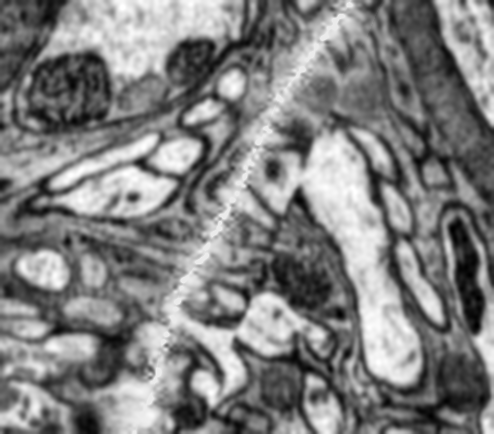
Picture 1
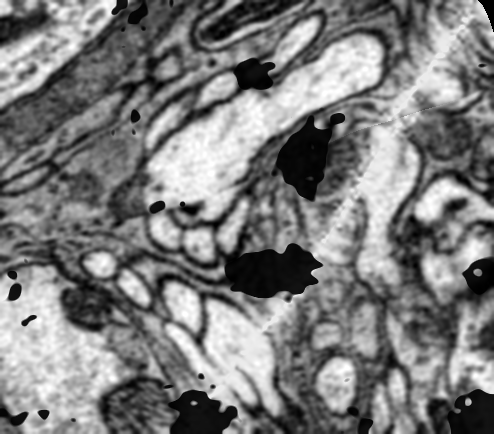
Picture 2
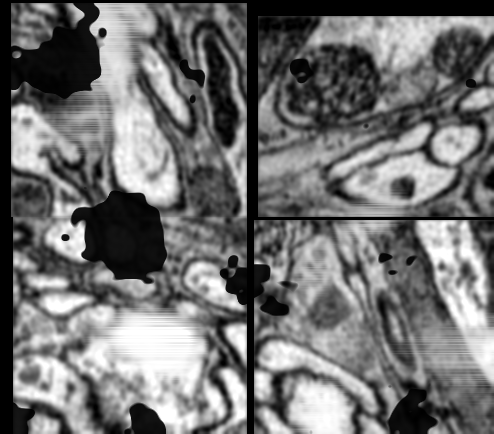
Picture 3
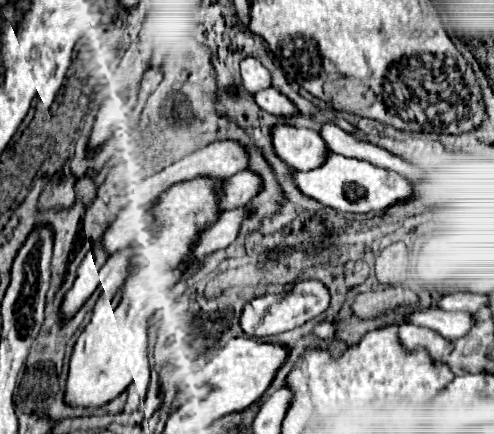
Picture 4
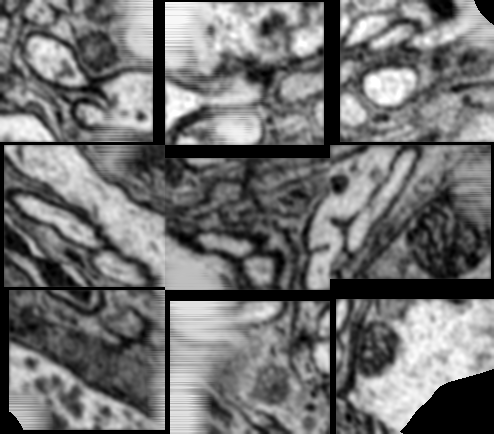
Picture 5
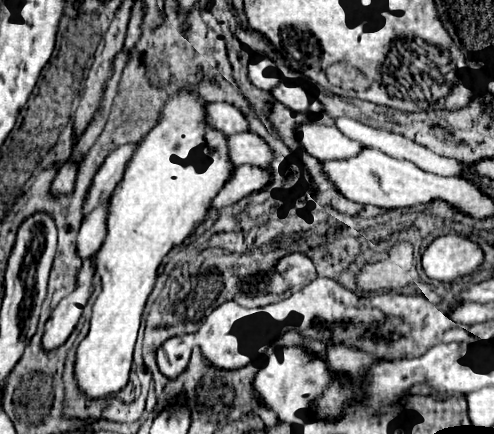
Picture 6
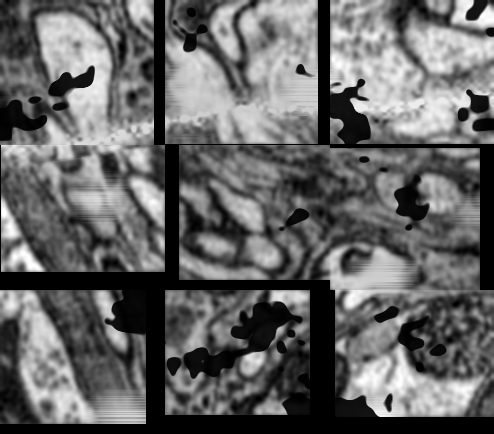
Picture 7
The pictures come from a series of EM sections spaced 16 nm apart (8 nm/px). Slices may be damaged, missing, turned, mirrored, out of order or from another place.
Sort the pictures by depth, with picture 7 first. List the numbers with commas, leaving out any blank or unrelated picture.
7, 4, 3, 5, 1, 2, 6

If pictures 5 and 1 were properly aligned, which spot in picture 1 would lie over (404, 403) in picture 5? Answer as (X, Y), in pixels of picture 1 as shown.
(194, 0)

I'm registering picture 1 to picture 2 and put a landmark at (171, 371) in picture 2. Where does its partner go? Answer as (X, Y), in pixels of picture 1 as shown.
(110, 128)

